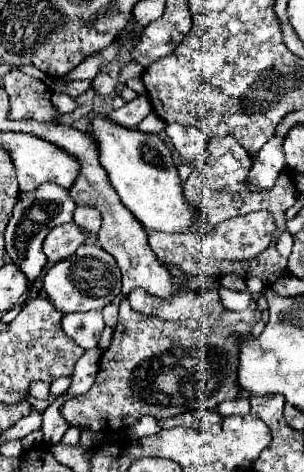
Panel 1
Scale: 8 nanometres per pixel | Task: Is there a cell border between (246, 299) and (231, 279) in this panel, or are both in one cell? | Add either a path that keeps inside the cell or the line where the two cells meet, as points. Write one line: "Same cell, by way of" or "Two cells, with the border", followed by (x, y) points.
Two cells, with the border (221, 286), (226, 287), (226, 289), (232, 289), (232, 291), (243, 291), (246, 288)

